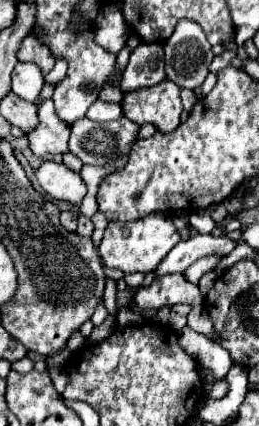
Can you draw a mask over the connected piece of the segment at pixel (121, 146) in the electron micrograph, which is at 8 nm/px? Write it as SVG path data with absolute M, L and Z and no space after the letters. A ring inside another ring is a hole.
M83 117L71 127L69 151L85 165L105 167L125 153L131 153L139 139L139 129L127 117L109 123L95 123Z

